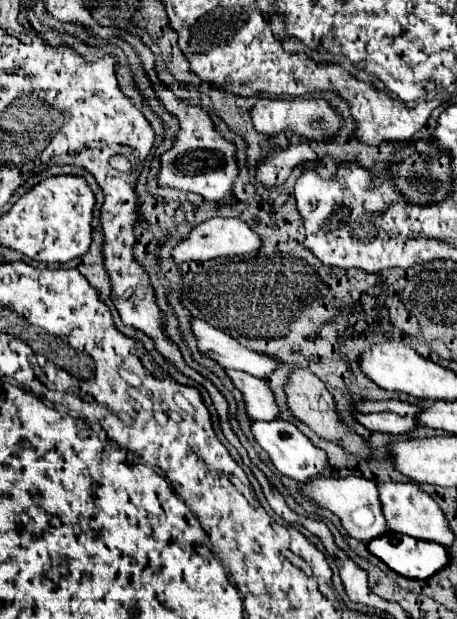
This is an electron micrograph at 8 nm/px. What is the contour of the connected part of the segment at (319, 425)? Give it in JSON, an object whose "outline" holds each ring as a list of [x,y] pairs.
{"outline":[[[294,368],[292,374],[290,374],[290,378],[288,378],[288,382],[284,384],[284,392],[286,392],[286,402],[288,402],[290,414],[294,418],[298,418],[300,422],[308,424],[318,436],[322,436],[326,440],[332,440],[332,442],[340,442],[352,454],[364,456],[368,452],[366,442],[358,434],[350,432],[344,422],[340,422],[340,418],[336,414],[336,408],[334,408],[334,400],[330,396],[330,392],[326,390],[324,382],[316,374],[312,374],[306,368]]]}

